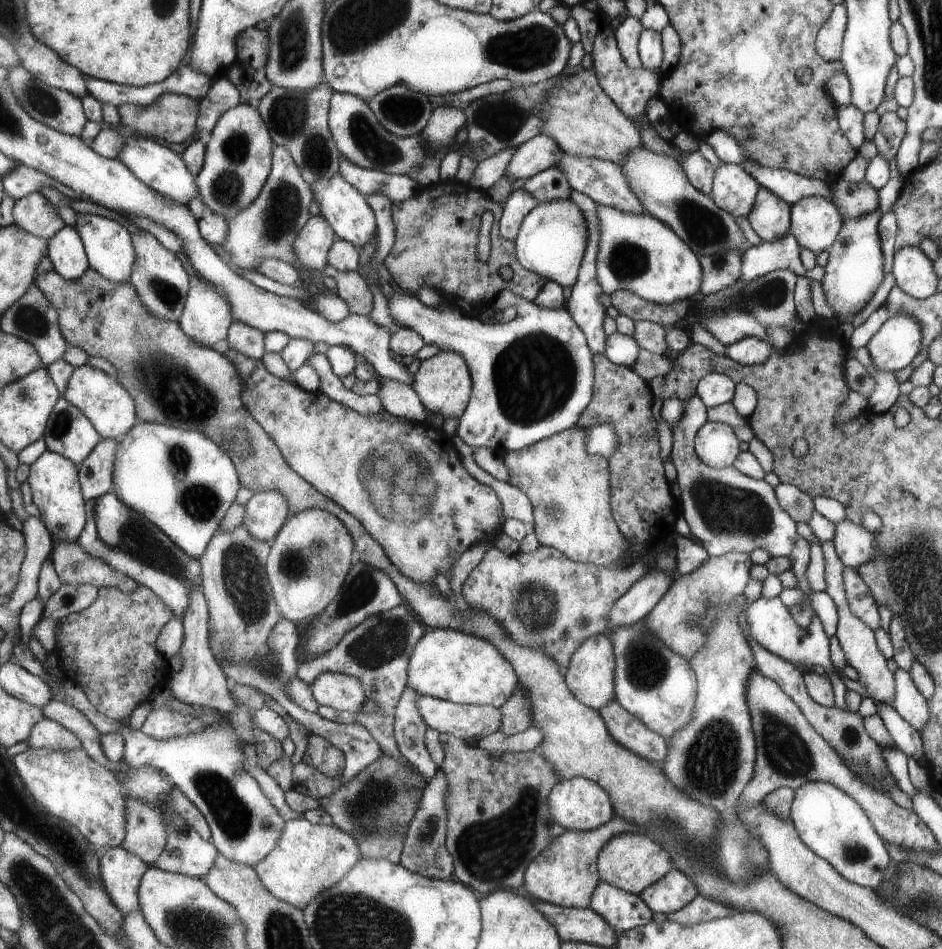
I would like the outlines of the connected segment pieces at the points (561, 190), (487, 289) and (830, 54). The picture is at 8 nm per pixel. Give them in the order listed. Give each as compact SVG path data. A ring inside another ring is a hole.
M556 166L531 176L530 180L524 182L523 188L530 196L534 196L534 200L538 203L570 199L571 186L568 178Z
M457 179L440 180L430 186L421 187L416 196L393 203L392 218L394 219L394 244L392 244L386 258L384 268L390 273L393 283L399 290L408 294L418 294L419 290L428 286L436 288L444 298L450 294L452 298L464 298L466 302L476 302L482 298L482 294L488 294L488 300L498 296L503 290L510 290L524 300L533 301L549 281L549 278L540 276L527 269L519 261L516 254L515 241L502 238L499 232L498 221L501 219L504 204L496 204L480 188L473 187L469 183L463 183ZM484 212L492 212L494 220L490 232L491 250L486 261L478 258L477 244L480 232L480 220ZM502 266L509 266L513 271L510 280L504 280L500 274Z
M844 1L832 10L815 38L816 52L828 62L838 62L842 54L842 40L848 22Z

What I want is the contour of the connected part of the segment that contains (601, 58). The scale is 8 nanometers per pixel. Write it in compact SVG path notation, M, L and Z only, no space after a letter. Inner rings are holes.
M610 25L598 27L591 55L593 58L592 64L594 64L593 69L598 75L599 82L603 89L607 91L608 96L619 105L620 110L629 119L632 118L632 122L636 122L636 118L642 118L644 114L646 115L648 102L652 98L658 97L660 92L661 75L656 74L656 71L651 69L634 70L634 68L630 68L626 64L626 60L622 58L622 52L620 52L616 40L616 33Z

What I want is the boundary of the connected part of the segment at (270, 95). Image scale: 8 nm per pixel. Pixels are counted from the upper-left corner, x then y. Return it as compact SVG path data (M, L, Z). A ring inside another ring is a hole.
M324 81L314 90L290 90L273 86L262 96L258 106L265 119L264 126L271 128L274 144L287 147L291 151L310 185L324 178L332 178L340 170L342 152L328 124L329 102L334 93Z

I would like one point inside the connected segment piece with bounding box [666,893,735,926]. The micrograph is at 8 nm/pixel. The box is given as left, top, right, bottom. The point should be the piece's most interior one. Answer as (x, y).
(702, 909)

